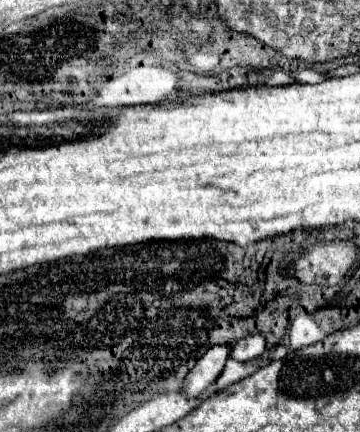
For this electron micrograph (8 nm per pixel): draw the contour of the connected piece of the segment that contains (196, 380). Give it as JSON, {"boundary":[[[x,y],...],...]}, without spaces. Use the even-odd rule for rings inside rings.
{"boundary":[[[216,344],[212,346],[190,370],[186,382],[184,382],[184,392],[188,396],[198,396],[202,390],[206,390],[224,370],[224,364],[232,352],[232,344]]]}

